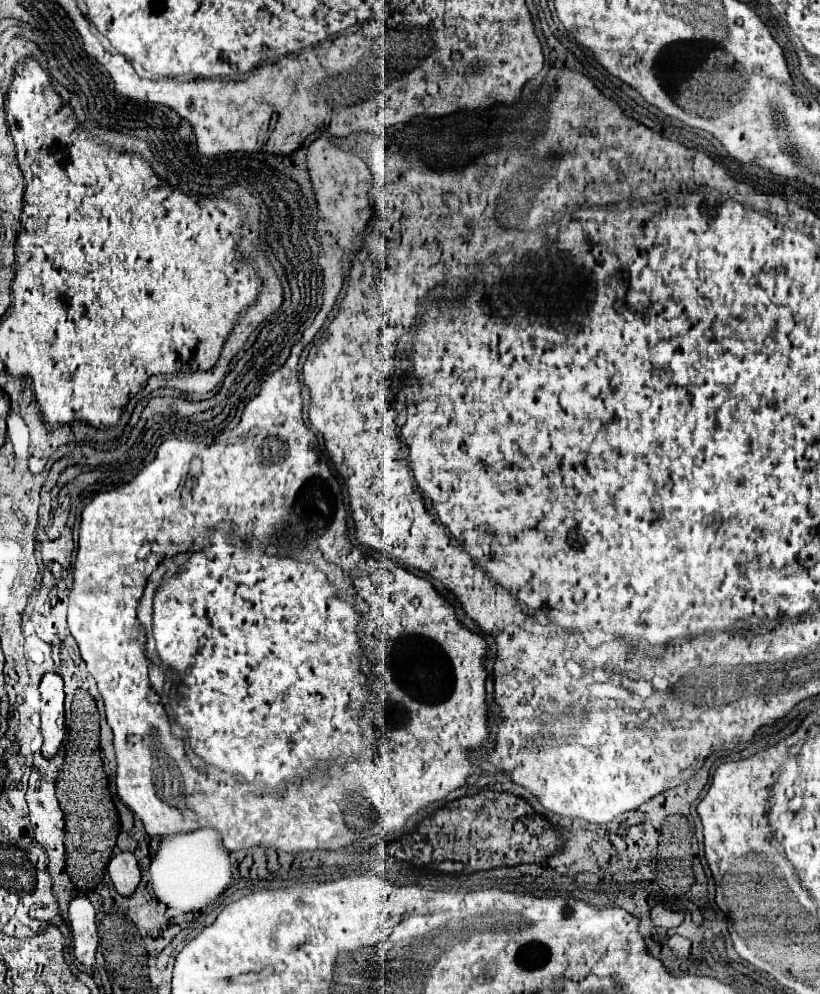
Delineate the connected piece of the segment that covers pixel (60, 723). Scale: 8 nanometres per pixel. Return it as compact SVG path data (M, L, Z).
M47 673L39 685L41 691L41 733L43 757L53 759L65 739L65 713L63 713L63 679L57 673Z

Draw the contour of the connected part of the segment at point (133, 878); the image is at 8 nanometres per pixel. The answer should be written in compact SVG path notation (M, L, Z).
M125 851L125 853L117 853L109 865L107 865L109 877L117 889L117 893L121 895L131 895L135 891L135 887L141 881L141 873L139 873L139 865L133 853Z

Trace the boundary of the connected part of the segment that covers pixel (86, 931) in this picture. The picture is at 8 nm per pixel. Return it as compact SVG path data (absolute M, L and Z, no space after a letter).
M79 895L71 901L69 925L73 933L73 955L85 967L93 967L95 951L97 951L101 937L97 929L97 911L85 895Z

